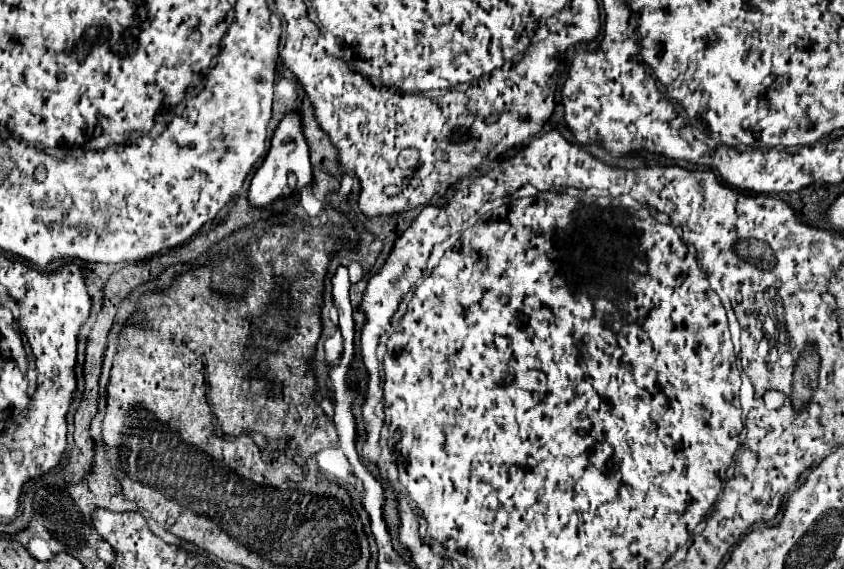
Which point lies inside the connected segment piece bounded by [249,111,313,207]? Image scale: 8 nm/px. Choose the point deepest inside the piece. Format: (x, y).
(289, 153)

